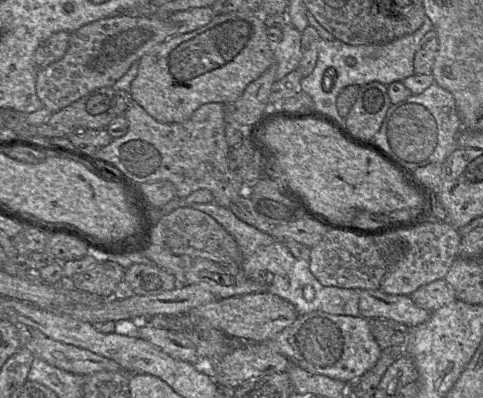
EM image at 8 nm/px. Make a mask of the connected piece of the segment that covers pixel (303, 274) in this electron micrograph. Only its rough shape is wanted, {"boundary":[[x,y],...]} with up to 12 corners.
{"boundary":[[211,203],[236,241],[242,270],[298,316],[360,316],[359,289],[322,285],[286,245]]}

